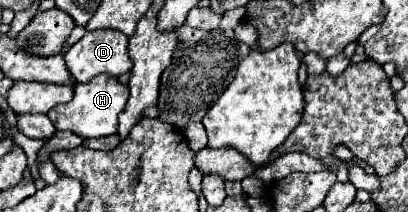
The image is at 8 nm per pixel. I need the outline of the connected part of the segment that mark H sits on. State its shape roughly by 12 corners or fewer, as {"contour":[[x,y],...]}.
{"contour":[[98,75],[50,109],[58,131],[104,137],[118,129],[128,87]]}

